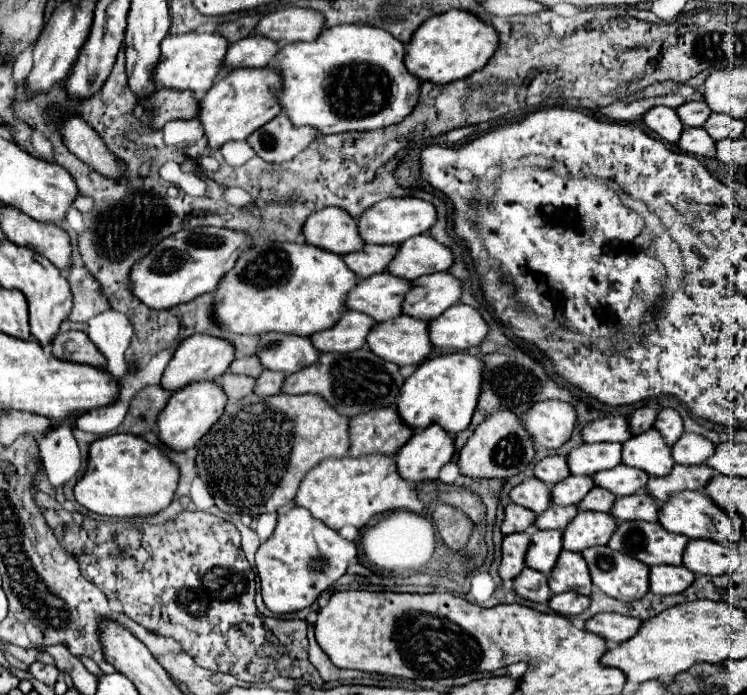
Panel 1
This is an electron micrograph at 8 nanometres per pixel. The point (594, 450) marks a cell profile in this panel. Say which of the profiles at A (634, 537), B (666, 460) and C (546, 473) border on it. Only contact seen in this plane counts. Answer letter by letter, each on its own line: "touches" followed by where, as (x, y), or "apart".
A: apart
B: touches (620, 452)
C: touches (567, 466)

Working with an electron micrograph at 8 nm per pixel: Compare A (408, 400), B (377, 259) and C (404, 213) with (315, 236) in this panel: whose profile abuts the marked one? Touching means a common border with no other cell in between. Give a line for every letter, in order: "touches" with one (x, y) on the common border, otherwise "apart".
A: apart
B: touches (353, 251)
C: touches (358, 234)

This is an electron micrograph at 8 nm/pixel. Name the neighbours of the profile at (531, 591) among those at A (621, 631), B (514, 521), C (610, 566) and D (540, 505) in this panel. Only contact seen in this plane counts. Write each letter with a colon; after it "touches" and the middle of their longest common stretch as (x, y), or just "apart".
A: apart
B: apart
C: apart
D: apart

